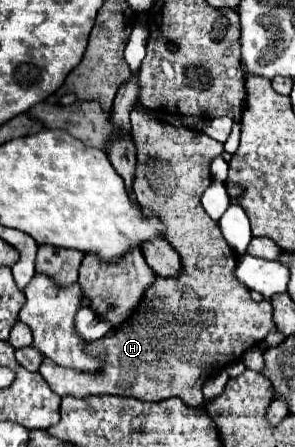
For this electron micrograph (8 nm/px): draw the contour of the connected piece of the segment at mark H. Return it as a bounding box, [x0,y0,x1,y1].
[40,108,274,406]

